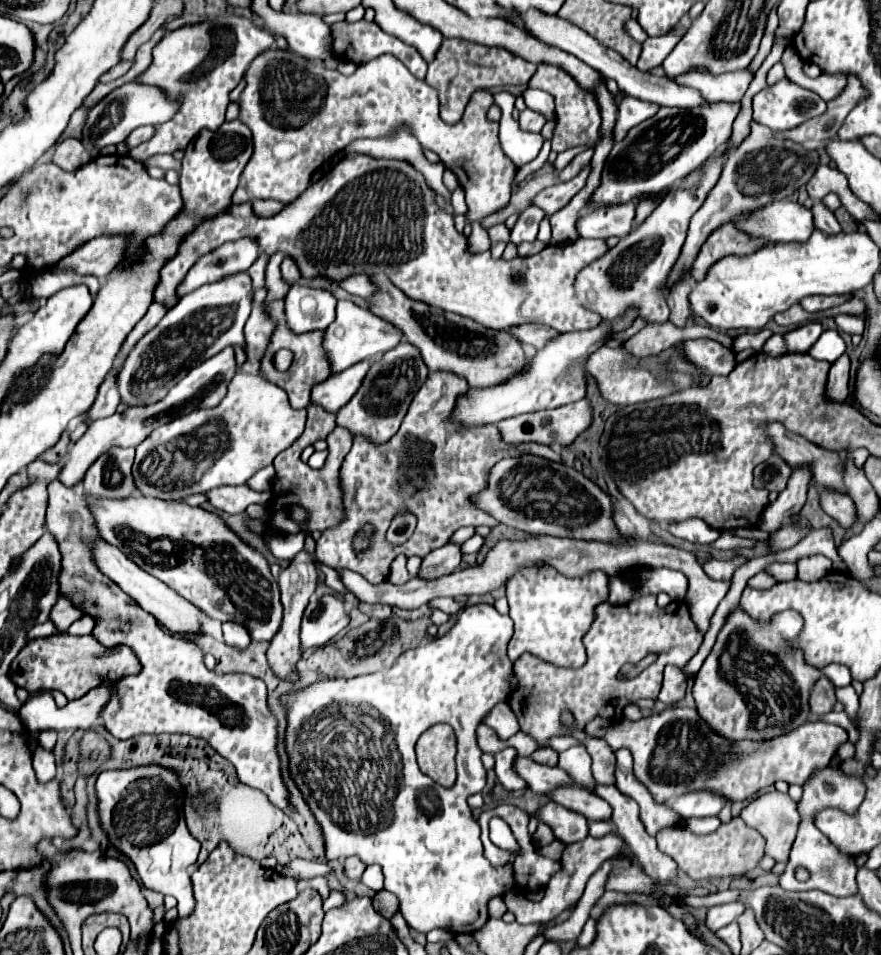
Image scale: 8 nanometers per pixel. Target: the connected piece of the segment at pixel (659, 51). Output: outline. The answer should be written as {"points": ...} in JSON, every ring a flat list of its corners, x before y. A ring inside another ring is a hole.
{"points":[[678,27,678,29,672,29,668,35,648,37,642,43,642,55,638,59,638,69,648,71,648,69,660,65,666,59,666,55,674,49,674,45,682,39,684,33,686,33,686,27]]}

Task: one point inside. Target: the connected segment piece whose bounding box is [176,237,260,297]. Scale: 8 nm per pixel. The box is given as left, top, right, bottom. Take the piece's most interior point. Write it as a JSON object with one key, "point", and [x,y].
{"point":[236,256]}

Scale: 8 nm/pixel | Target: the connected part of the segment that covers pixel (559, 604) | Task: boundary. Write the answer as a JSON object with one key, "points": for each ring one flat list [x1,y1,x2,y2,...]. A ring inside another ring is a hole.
{"points":[[552,565,522,567,506,581,506,599,510,605,510,617,514,621,514,635,508,643,510,661,516,661,522,653,530,653,556,667,582,667,586,663,582,637,588,633,596,617,596,607,608,601,608,575,604,571,592,571,584,577,566,577,558,573]]}

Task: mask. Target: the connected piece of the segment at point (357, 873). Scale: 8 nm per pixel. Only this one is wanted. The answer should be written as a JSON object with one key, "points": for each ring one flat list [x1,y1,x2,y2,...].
{"points":[[348,857,348,859,345,859,343,866,346,876,356,881,360,881,366,869,366,865,358,857]]}

